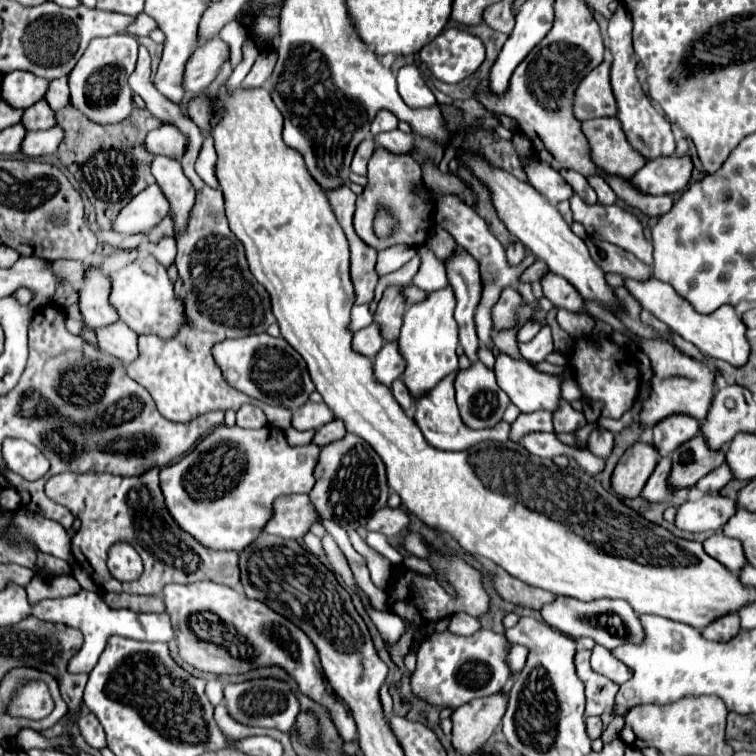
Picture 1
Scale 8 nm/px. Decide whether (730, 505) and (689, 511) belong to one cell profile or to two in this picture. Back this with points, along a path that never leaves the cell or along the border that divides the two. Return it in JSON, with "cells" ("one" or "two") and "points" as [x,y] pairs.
{"cells":"one","points":[[723,503]]}

